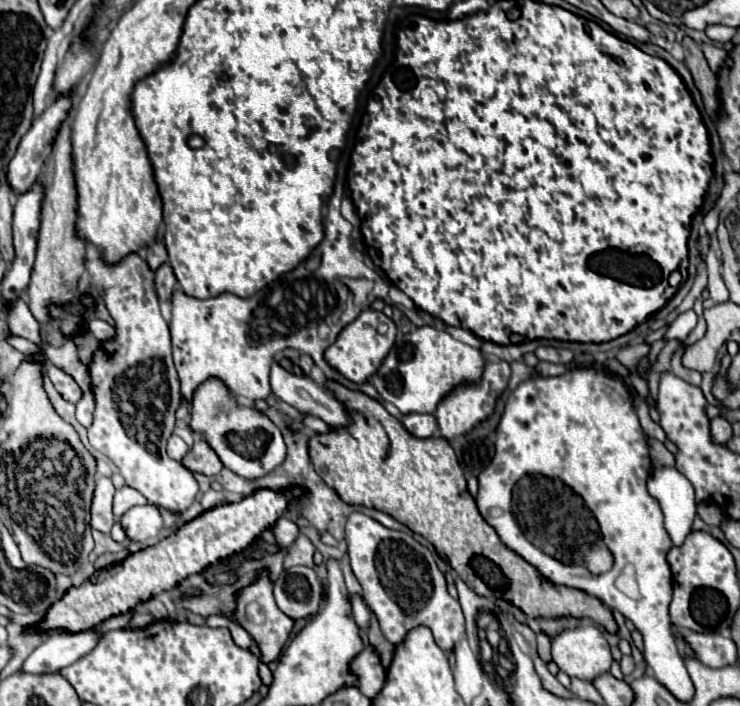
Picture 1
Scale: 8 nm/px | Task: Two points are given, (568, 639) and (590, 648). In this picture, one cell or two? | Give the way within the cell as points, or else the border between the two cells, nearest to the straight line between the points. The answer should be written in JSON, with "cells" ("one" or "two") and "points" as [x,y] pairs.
{"cells":"one","points":[[576,647]]}

